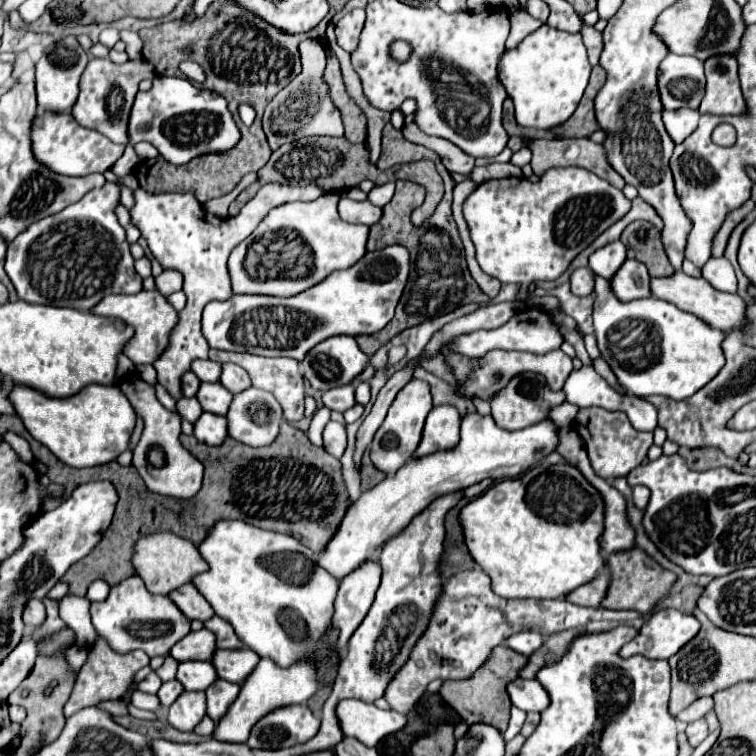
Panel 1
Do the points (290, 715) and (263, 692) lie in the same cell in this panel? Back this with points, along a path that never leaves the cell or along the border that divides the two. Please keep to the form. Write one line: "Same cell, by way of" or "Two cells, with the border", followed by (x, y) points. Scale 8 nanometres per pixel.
Two cells, with the border (246, 743), (253, 724), (263, 718), (265, 714), (271, 712), (271, 710), (275, 710), (276, 707), (306, 703)

